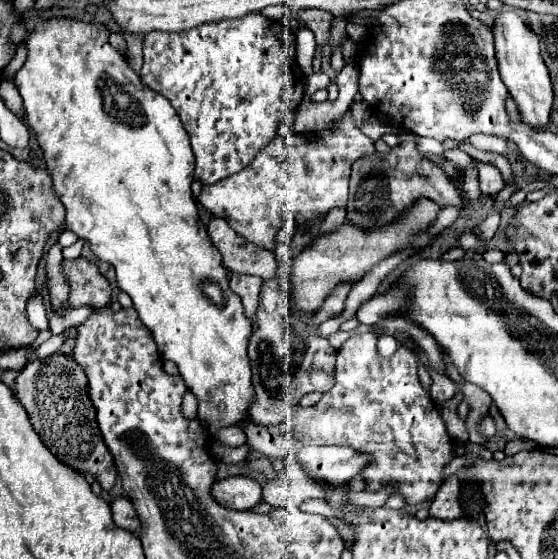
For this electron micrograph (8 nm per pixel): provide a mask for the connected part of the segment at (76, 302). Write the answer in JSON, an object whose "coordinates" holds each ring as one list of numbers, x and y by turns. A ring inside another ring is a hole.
{"coordinates":[[86,258,76,260,62,260,60,272,64,274,66,282,70,284,70,298,56,310,56,314,64,316,72,308,80,308,90,304,94,308,102,308,110,302,110,284,98,272,96,264,88,262]]}

